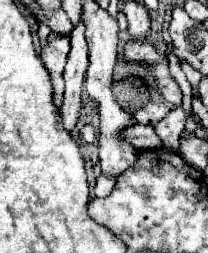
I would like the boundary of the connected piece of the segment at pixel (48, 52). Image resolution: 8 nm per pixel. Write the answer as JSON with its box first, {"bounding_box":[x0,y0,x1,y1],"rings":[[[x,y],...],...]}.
{"bounding_box":[39,33,69,103],"rings":[[[65,33],[63,37],[55,37],[51,39],[39,53],[41,61],[45,63],[49,75],[51,75],[51,83],[53,83],[53,103],[57,103],[57,95],[59,91],[63,91],[63,67],[67,61],[67,53],[69,53],[69,35]]]}

